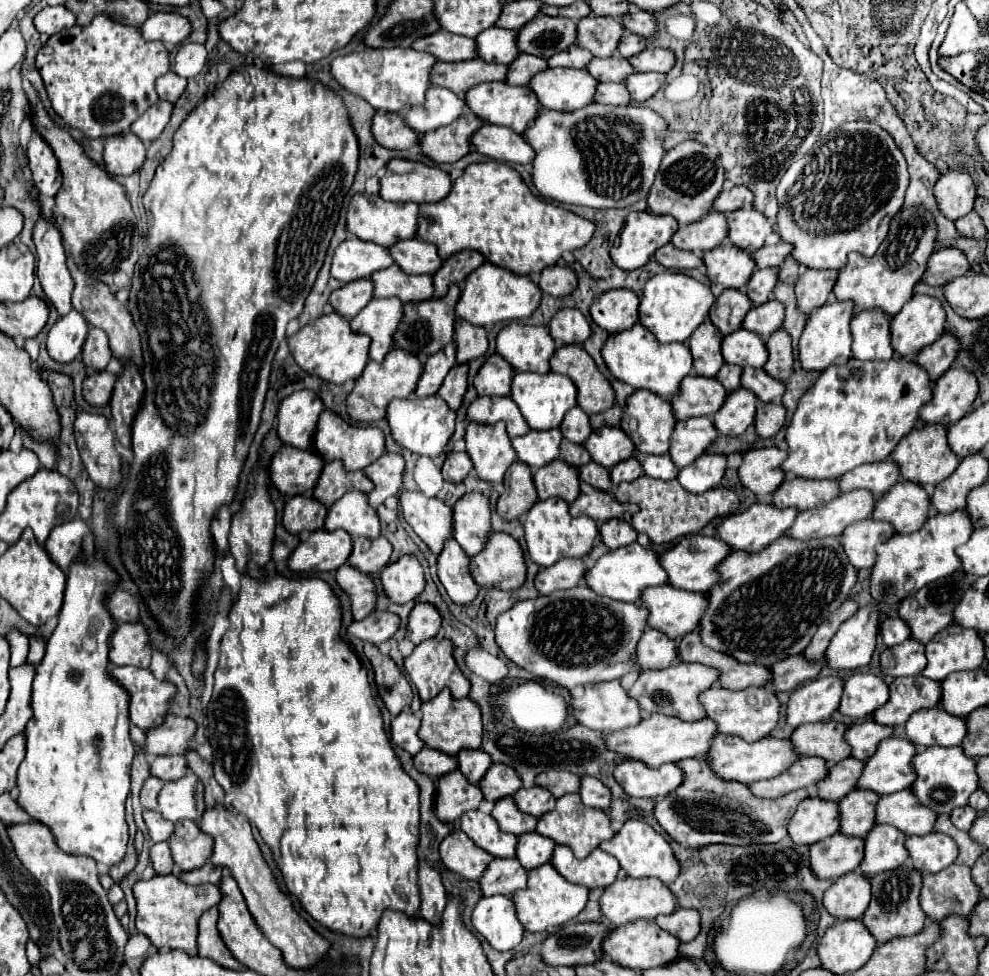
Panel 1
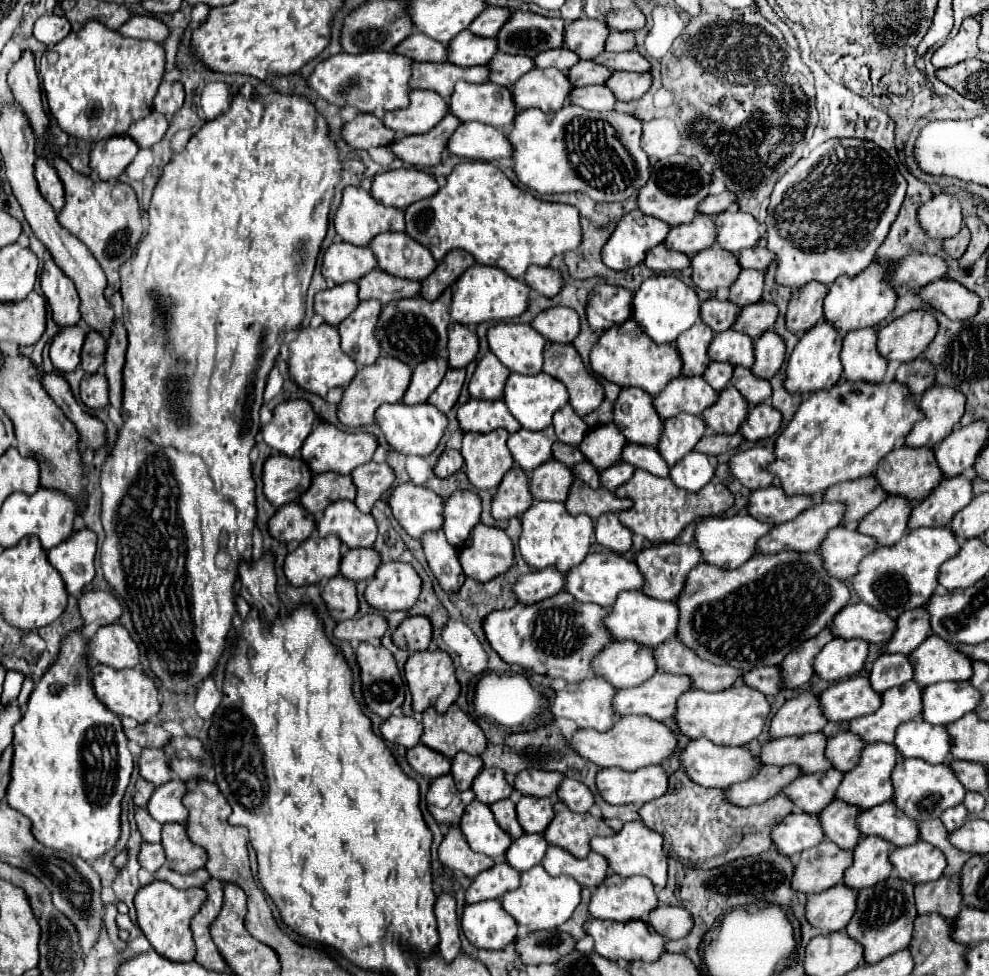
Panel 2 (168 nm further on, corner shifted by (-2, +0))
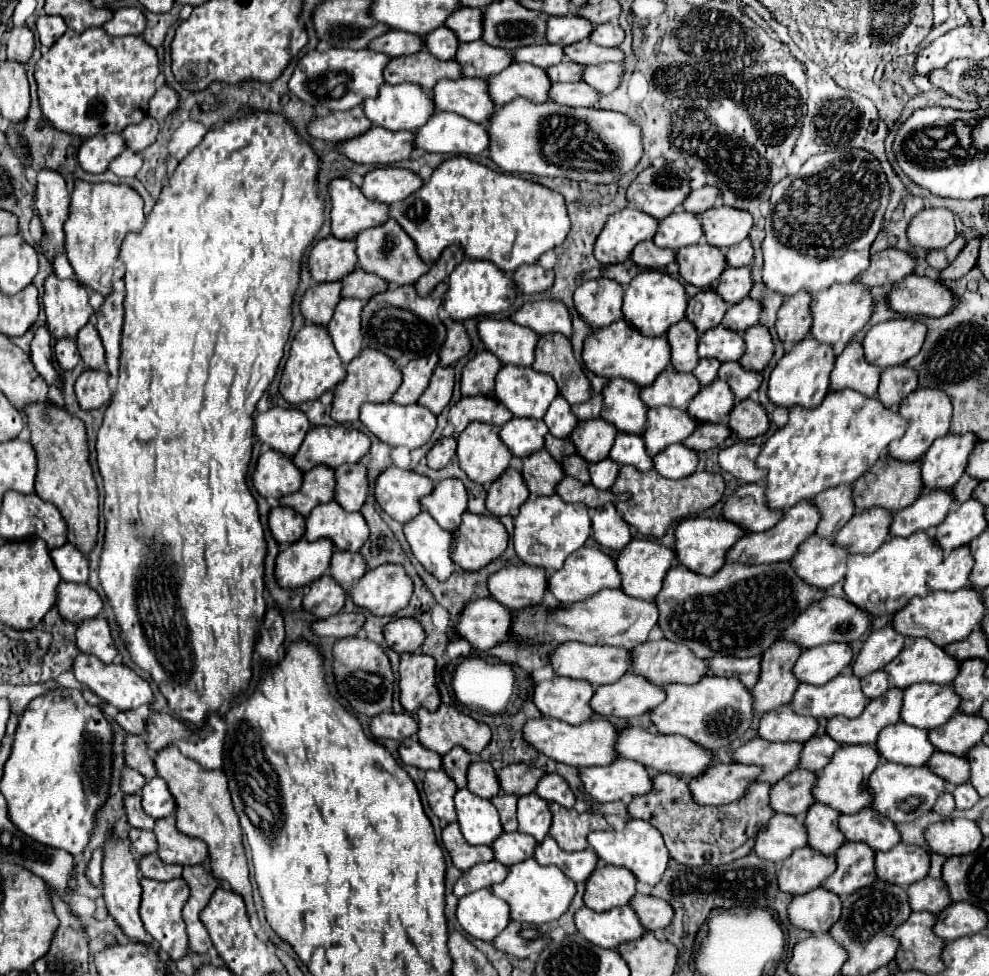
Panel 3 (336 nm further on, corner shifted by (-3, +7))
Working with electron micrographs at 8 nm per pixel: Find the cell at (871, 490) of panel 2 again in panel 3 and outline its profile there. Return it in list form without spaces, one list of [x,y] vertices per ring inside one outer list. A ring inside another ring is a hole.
[[[850,486],[830,488],[830,492],[822,492],[822,496],[816,496],[812,504],[820,512],[816,534],[822,538],[834,538],[836,532],[854,514],[854,508],[850,508]]]

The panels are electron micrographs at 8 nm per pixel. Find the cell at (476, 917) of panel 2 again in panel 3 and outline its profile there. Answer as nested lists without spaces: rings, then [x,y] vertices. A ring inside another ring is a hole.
[[[478,890],[462,896],[458,902],[456,918],[460,926],[478,940],[494,940],[510,922],[504,900],[498,900],[490,890]]]

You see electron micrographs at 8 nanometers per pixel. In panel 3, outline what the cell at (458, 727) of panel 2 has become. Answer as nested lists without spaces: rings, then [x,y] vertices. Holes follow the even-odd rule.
[[[442,704],[436,712],[428,712],[426,708],[418,710],[418,740],[424,748],[434,750],[440,756],[448,754],[454,746],[462,746],[472,756],[478,756],[490,742],[490,728],[486,724],[474,720],[472,716],[458,712],[454,706]]]

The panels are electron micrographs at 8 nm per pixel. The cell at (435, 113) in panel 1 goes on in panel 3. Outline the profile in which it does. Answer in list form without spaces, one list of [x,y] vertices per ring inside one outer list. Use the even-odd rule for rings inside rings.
[[[382,84],[376,98],[366,98],[362,102],[366,118],[374,126],[388,130],[406,128],[414,132],[420,128],[434,112],[434,102],[416,84]]]

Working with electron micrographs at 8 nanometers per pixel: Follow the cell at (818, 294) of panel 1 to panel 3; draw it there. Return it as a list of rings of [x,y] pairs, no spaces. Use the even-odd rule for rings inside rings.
[[[798,292],[798,296],[782,302],[776,318],[776,334],[786,346],[794,346],[810,334],[810,296],[806,292]]]

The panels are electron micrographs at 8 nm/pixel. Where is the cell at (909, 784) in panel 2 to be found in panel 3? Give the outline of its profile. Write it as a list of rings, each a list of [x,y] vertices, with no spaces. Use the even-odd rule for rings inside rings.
[[[878,764],[878,768],[872,772],[868,780],[868,792],[872,796],[870,806],[880,816],[886,816],[894,824],[912,822],[922,814],[928,814],[938,798],[938,792],[944,792],[944,790],[946,790],[946,782],[934,776],[934,772],[930,772],[926,766],[910,768],[900,764]]]

